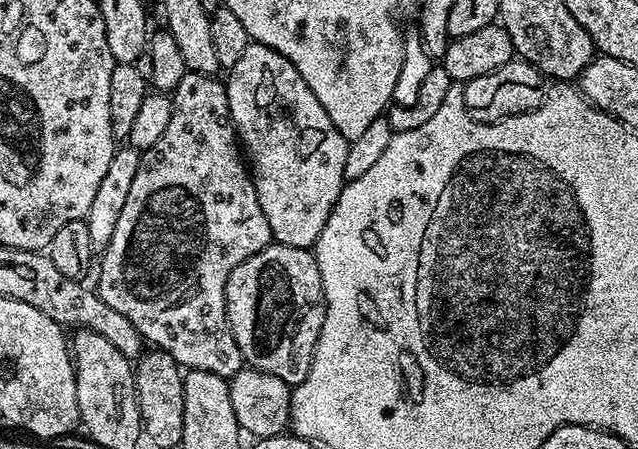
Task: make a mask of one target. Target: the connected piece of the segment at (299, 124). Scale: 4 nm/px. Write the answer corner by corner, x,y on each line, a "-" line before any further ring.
251,43
227,77
224,84
230,120
252,166
254,186
273,240
310,249
342,193
348,142
336,131
328,111
320,107
320,99
312,95
300,71
268,46

